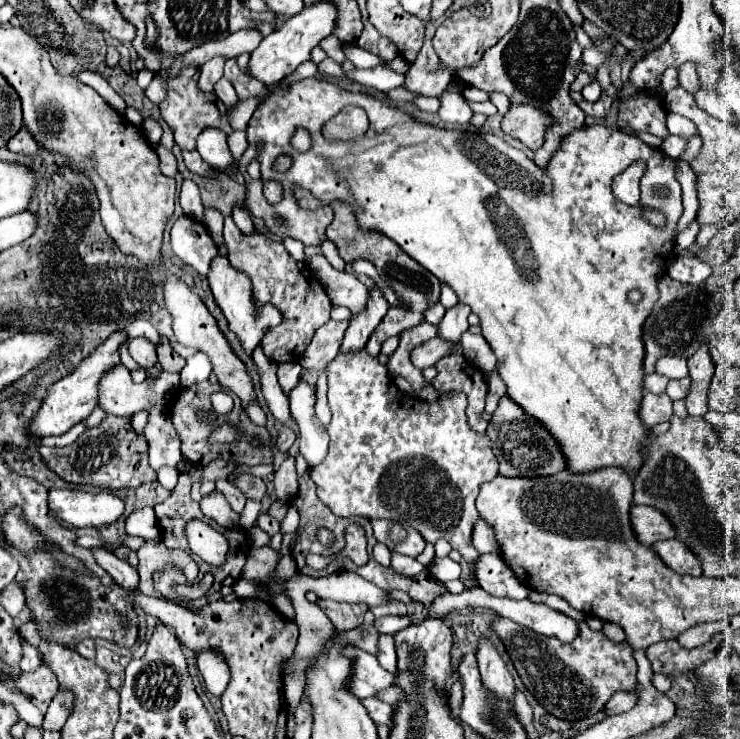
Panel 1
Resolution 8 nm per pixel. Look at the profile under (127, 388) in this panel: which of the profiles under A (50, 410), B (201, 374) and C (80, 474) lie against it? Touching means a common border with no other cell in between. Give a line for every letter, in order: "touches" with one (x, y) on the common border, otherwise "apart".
A: touches (99, 380)
B: touches (179, 379)
C: touches (118, 415)

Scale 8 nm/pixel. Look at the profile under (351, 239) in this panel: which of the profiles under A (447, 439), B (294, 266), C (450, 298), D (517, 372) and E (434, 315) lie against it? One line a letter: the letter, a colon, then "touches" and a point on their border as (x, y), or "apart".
A: touches (369, 354)
B: apart
C: touches (440, 292)
D: touches (399, 247)
E: touches (427, 308)

